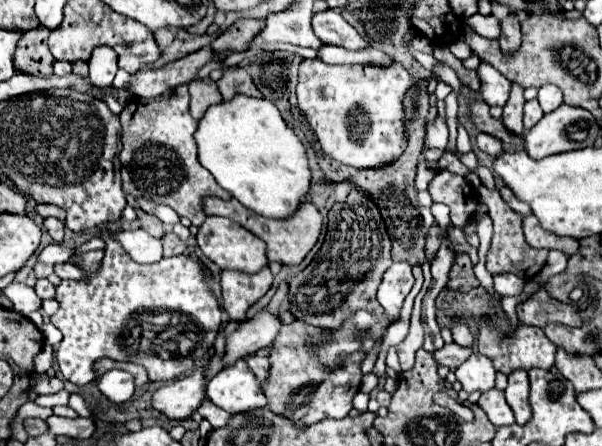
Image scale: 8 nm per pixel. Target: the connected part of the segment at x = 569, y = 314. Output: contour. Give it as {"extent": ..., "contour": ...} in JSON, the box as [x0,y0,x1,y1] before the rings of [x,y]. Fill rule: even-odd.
{"extent":[518,287,582,329],"contour":[[[544,287],[538,289],[536,295],[532,295],[528,301],[518,305],[518,319],[522,325],[540,327],[544,329],[548,323],[562,323],[570,327],[582,325],[578,311],[574,305],[564,305],[560,301],[554,301]]]}

